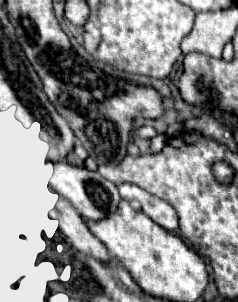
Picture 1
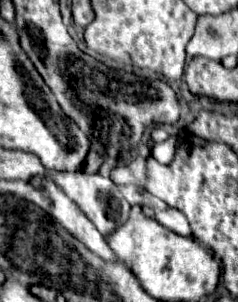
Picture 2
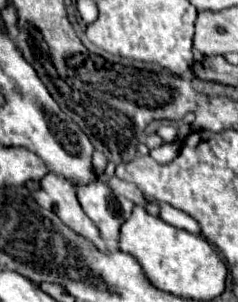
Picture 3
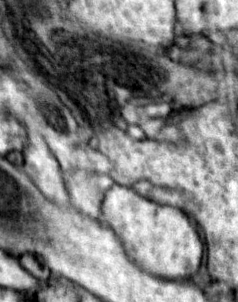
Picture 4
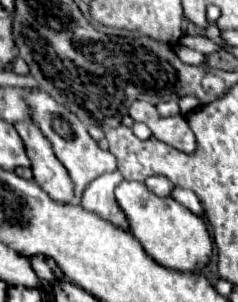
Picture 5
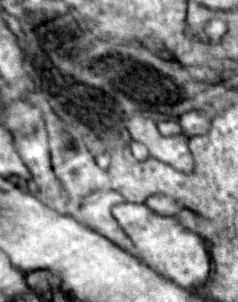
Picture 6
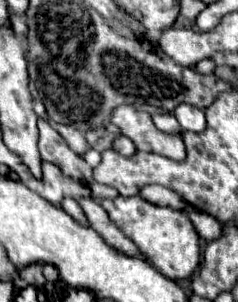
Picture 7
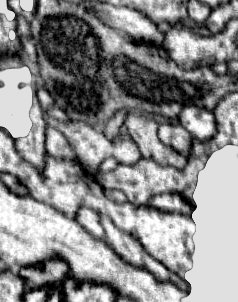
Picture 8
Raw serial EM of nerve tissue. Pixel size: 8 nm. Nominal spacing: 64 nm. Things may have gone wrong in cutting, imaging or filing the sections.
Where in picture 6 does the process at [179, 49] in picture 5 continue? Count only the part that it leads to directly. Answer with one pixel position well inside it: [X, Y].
[204, 74]

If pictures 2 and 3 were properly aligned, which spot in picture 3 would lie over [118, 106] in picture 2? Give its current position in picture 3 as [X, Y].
[117, 106]

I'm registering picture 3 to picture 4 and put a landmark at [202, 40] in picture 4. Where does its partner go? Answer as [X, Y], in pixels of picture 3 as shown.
[219, 61]

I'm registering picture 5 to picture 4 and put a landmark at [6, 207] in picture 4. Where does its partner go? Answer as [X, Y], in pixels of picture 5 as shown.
[16, 216]

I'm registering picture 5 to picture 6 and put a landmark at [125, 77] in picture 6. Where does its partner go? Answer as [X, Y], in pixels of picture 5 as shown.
[125, 61]

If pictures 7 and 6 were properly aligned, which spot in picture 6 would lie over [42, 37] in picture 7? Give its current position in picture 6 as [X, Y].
[43, 46]

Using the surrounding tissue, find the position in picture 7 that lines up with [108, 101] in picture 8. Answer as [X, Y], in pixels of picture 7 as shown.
[96, 99]

